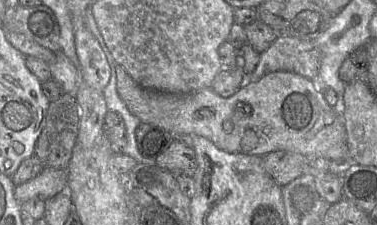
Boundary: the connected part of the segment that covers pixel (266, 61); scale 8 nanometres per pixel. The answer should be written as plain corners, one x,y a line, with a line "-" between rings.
277,37
263,52
255,70
246,77
247,81
258,81
276,71
293,72
312,80
320,68
322,54
311,40
296,37

